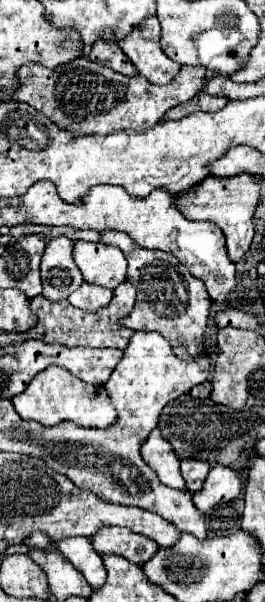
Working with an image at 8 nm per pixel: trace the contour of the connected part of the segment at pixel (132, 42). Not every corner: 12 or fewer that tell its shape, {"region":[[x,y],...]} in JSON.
{"region":[[156,16],[118,42],[152,84],[180,70],[160,48]]}

